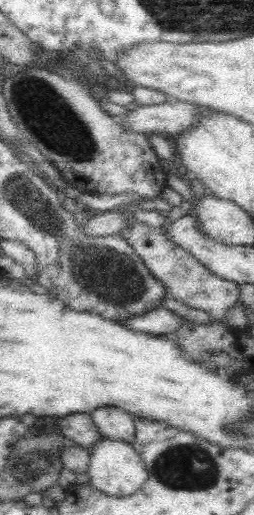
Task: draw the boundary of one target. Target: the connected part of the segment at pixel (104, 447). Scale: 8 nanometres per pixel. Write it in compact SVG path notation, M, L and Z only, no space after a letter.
M103 438L91 450L87 474L92 487L114 497L130 496L144 485L147 469L132 443Z

